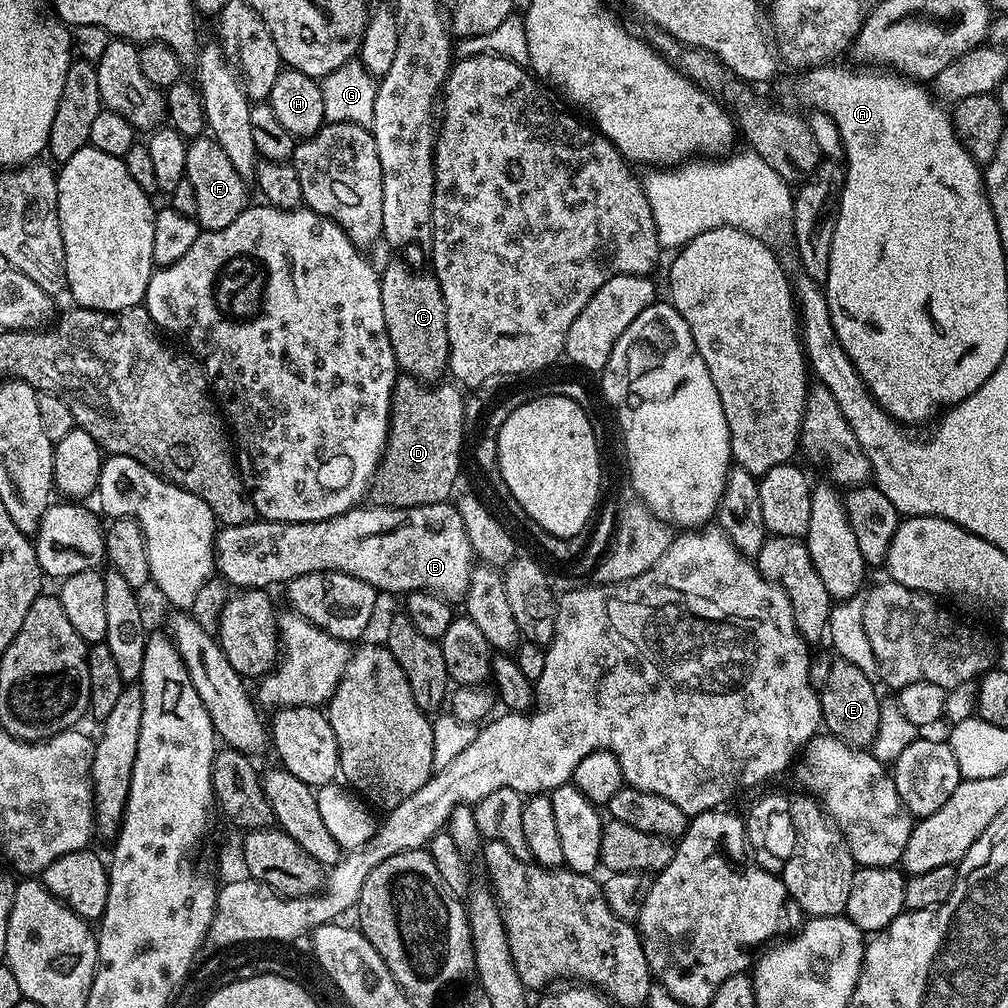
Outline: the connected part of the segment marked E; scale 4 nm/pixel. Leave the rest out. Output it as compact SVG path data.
M835 657L830 666L829 677L820 693L820 712L823 727L849 747L869 747L879 730L881 698L878 698L875 681L851 665L846 659Z

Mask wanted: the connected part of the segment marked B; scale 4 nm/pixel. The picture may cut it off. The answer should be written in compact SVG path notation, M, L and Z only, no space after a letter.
M445 502L443 504L427 504L417 508L386 508L383 506L371 506L364 508L357 506L351 508L348 512L338 514L334 518L326 518L318 522L302 522L301 524L279 524L273 520L261 520L259 518L251 520L248 524L239 524L238 526L224 526L216 534L216 572L224 575L232 584L237 584L237 589L245 588L263 588L271 589L271 584L287 585L288 581L298 578L302 574L311 572L341 572L350 574L362 582L376 589L377 593L400 592L407 594L409 592L437 592L449 602L459 601L466 594L470 586L470 574L474 567L474 553L470 546L470 538L466 538L466 526L462 526L462 514L458 514L455 503Z

